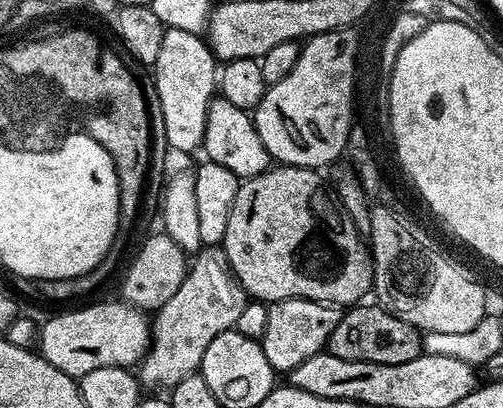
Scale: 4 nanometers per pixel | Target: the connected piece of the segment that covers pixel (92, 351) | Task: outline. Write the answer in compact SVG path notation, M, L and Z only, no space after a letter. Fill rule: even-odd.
M126 302L119 304L91 304L88 308L75 308L72 312L63 312L60 316L51 316L37 332L37 352L43 356L57 370L63 372L64 377L78 378L89 374L89 370L101 370L101 366L117 366L131 368L138 365L147 346L151 343L151 326L144 309L134 308Z

